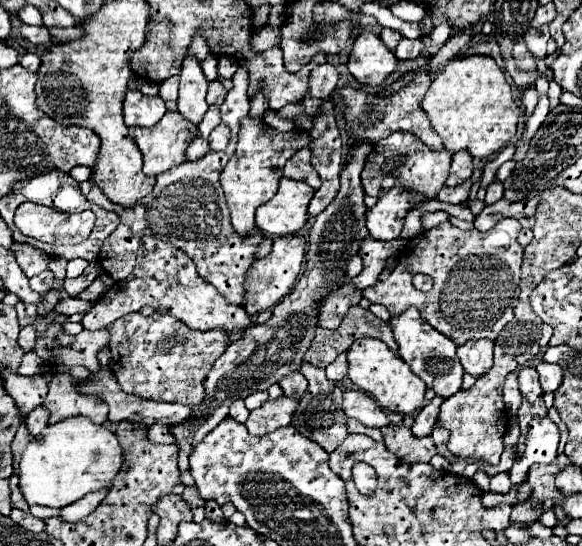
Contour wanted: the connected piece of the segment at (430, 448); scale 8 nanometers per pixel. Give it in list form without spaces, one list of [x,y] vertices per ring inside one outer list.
[[[388,424],[386,428],[380,428],[380,432],[384,436],[386,448],[394,452],[400,460],[406,460],[408,464],[430,462],[430,458],[436,454],[432,438],[416,438],[406,426]]]

